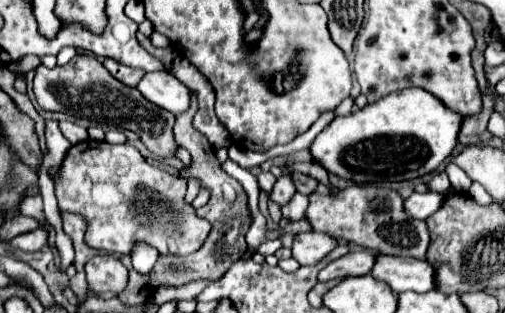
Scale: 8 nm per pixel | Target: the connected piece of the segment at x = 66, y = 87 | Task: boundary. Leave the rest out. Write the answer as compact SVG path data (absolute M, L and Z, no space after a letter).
M75 55L67 65L55 65L53 69L39 65L35 69L33 91L41 109L63 111L99 125L111 123L121 129L129 129L137 133L145 147L159 157L171 157L177 149L177 143L173 141L173 113L149 103L135 87L119 83L95 55Z

